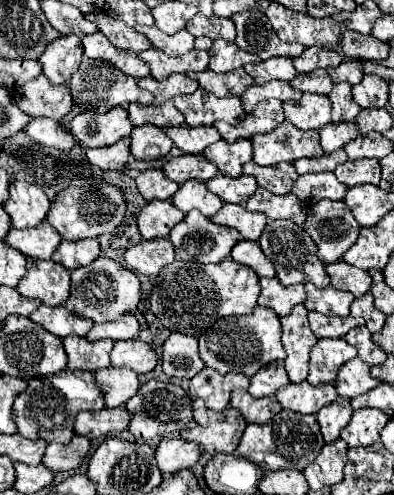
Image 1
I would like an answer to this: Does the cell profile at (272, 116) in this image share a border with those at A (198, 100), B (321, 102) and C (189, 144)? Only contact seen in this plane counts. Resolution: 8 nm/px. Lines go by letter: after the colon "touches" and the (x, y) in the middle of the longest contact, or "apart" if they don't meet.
A: touches (230, 123)
B: touches (283, 111)
C: touches (218, 131)

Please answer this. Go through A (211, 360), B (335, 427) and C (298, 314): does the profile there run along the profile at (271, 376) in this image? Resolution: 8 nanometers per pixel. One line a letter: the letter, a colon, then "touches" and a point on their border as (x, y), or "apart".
A: touches (266, 365)
B: apart
C: touches (286, 371)

